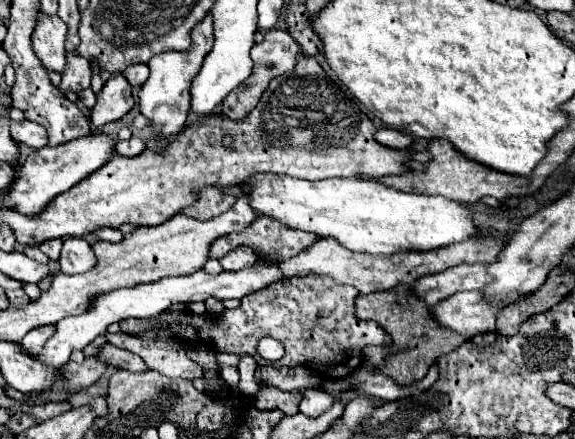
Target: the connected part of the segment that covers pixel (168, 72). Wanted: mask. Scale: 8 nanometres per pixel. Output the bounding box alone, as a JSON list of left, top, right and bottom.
[140,16,212,140]

